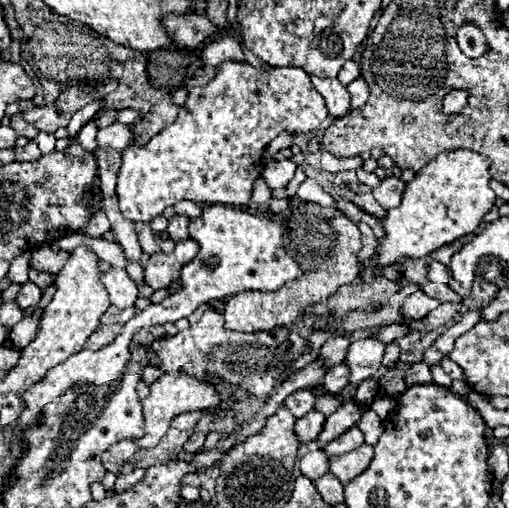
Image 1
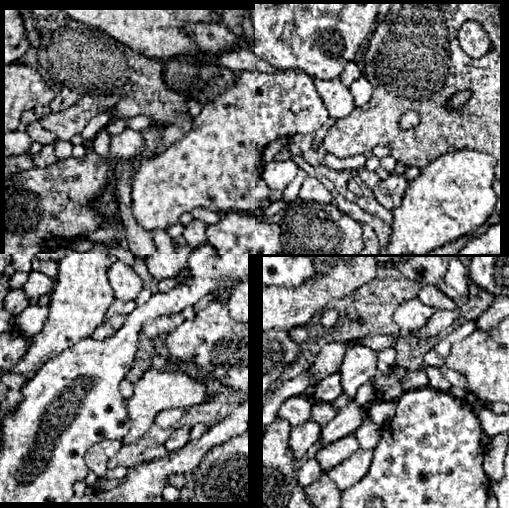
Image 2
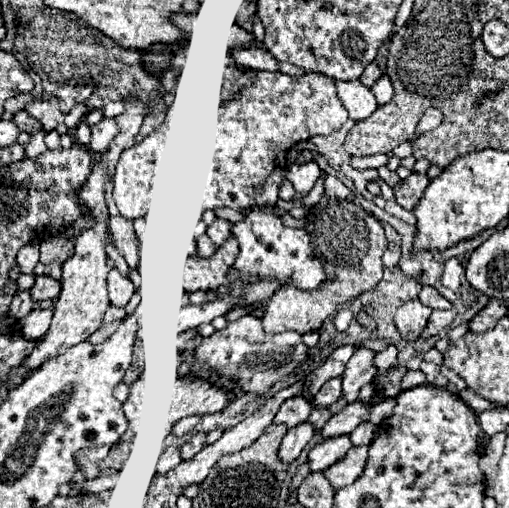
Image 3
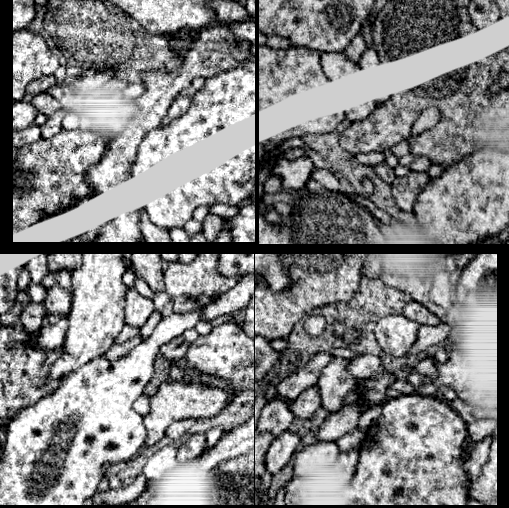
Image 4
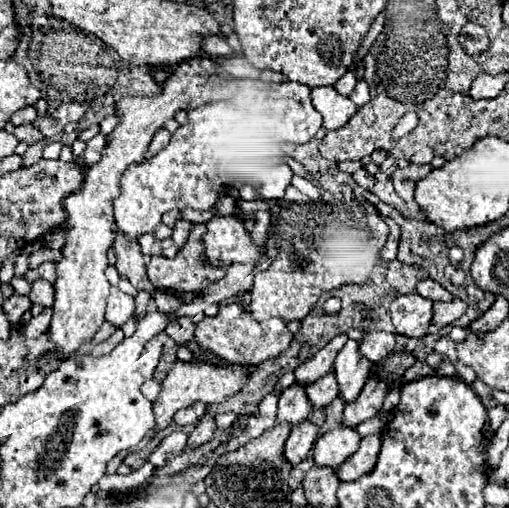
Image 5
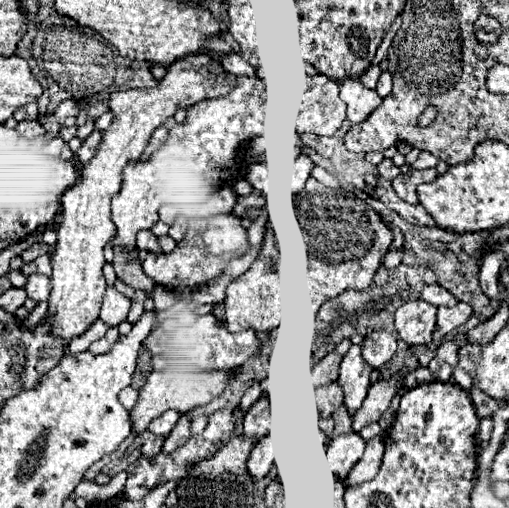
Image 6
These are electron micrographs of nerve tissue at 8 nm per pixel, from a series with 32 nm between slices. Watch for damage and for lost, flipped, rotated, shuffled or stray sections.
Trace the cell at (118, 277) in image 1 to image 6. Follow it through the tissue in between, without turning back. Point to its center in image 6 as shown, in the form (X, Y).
(116, 305)

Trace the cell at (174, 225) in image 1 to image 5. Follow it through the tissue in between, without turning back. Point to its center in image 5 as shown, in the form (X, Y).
(182, 231)

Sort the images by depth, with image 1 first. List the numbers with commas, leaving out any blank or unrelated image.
1, 2, 3, 4, 5, 6

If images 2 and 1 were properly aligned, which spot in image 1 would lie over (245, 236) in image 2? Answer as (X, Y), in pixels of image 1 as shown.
(229, 231)

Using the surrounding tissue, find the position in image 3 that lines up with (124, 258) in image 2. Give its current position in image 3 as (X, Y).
(119, 261)

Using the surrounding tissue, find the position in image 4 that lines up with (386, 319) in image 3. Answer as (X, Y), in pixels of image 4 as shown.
(366, 329)

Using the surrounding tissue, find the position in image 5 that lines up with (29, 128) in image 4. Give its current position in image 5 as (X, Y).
(9, 156)

